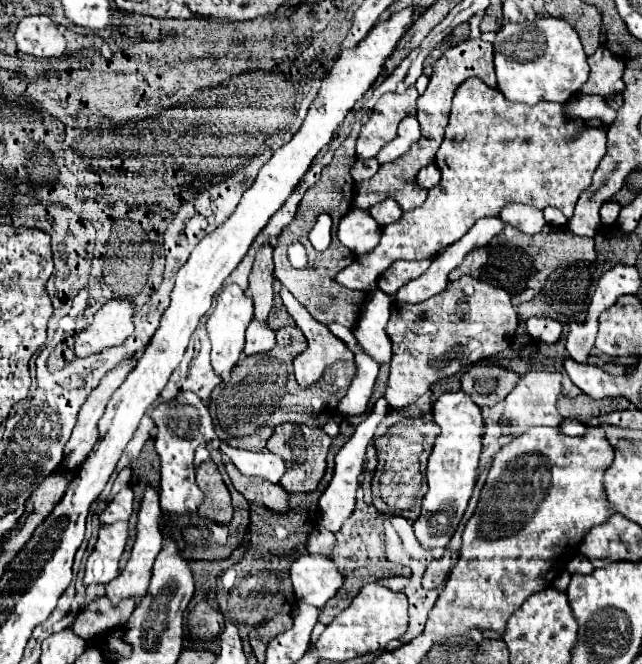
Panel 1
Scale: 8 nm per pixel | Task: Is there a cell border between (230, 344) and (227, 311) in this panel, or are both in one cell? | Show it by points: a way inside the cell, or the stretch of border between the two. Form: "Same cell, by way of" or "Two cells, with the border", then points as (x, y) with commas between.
Same cell, by way of (224, 328)

